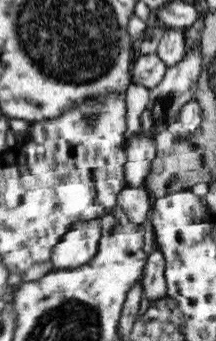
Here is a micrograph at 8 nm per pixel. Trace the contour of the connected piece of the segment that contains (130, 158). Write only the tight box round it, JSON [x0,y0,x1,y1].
[124,134,156,187]

